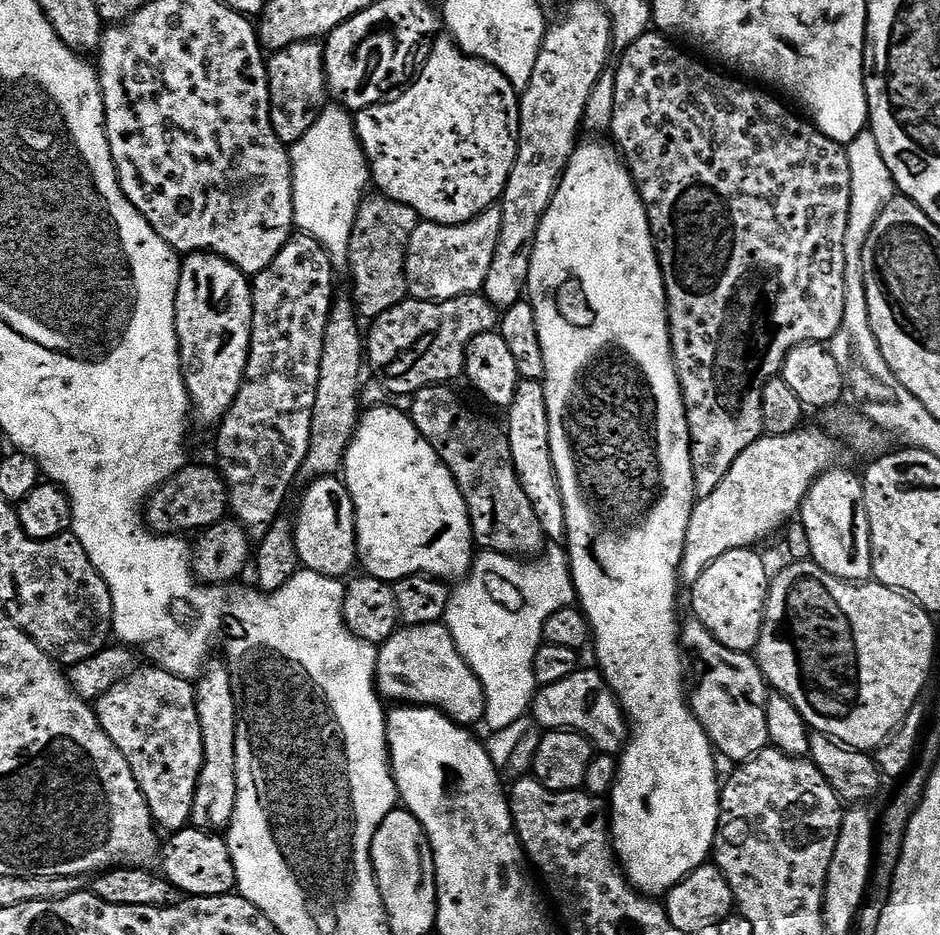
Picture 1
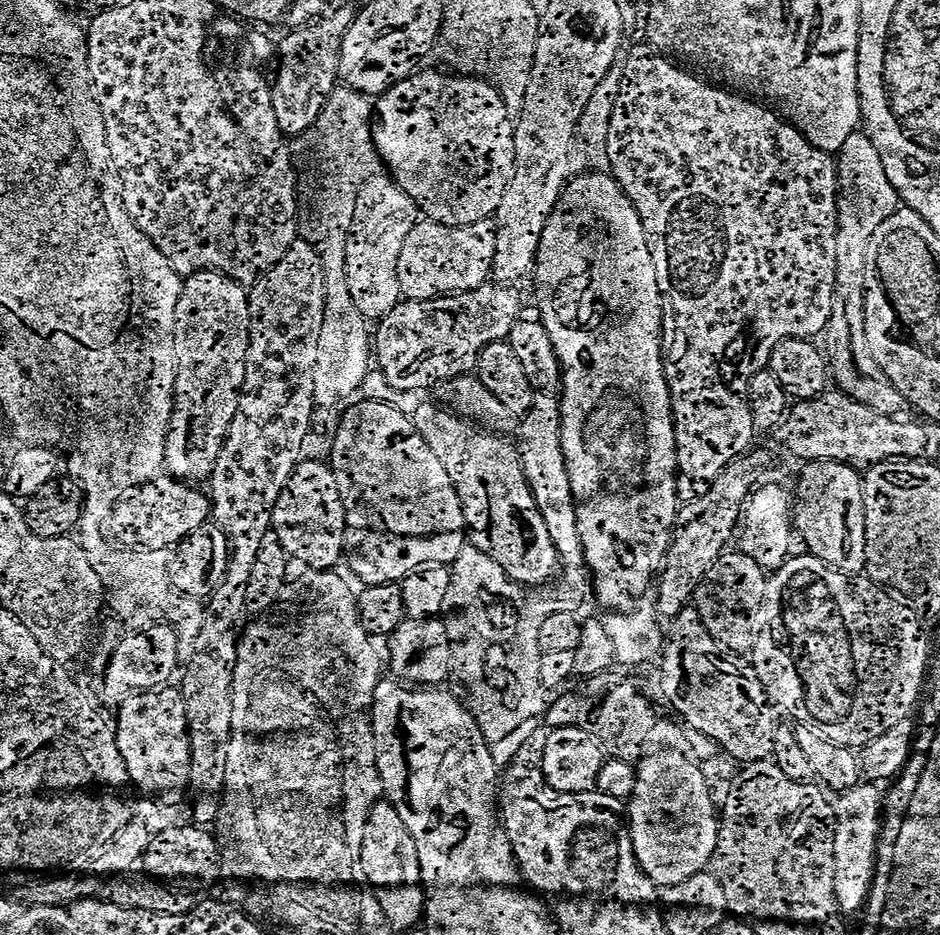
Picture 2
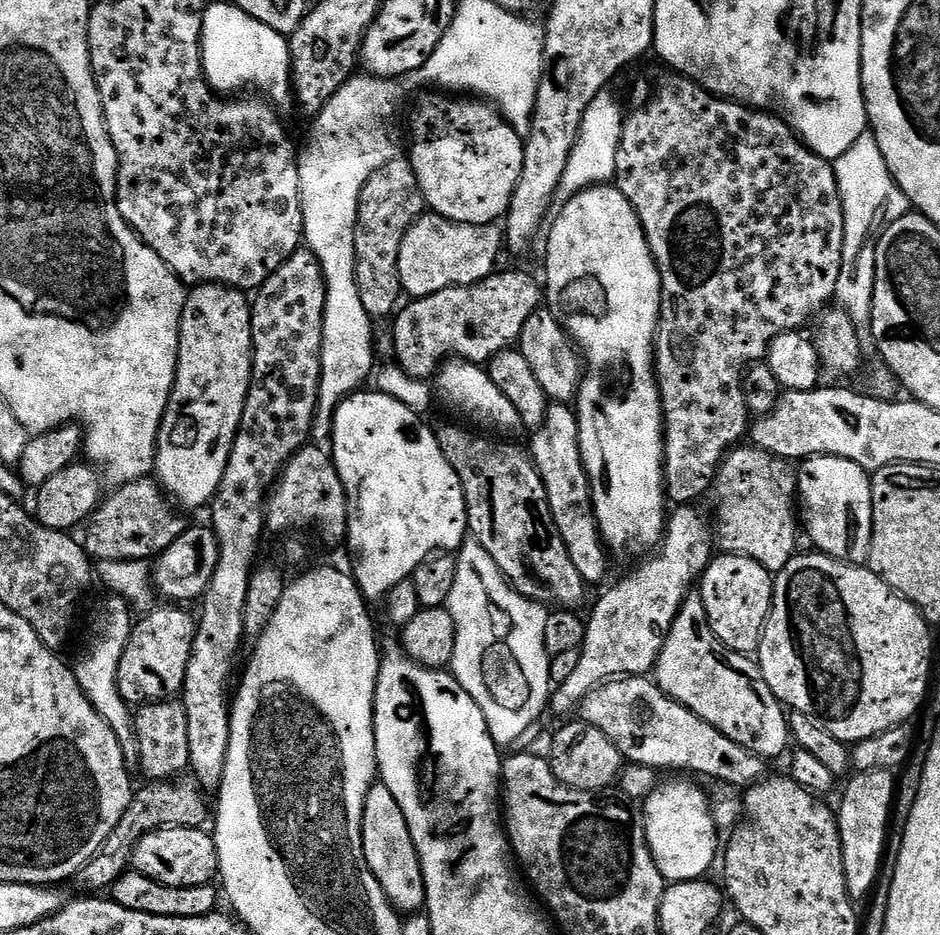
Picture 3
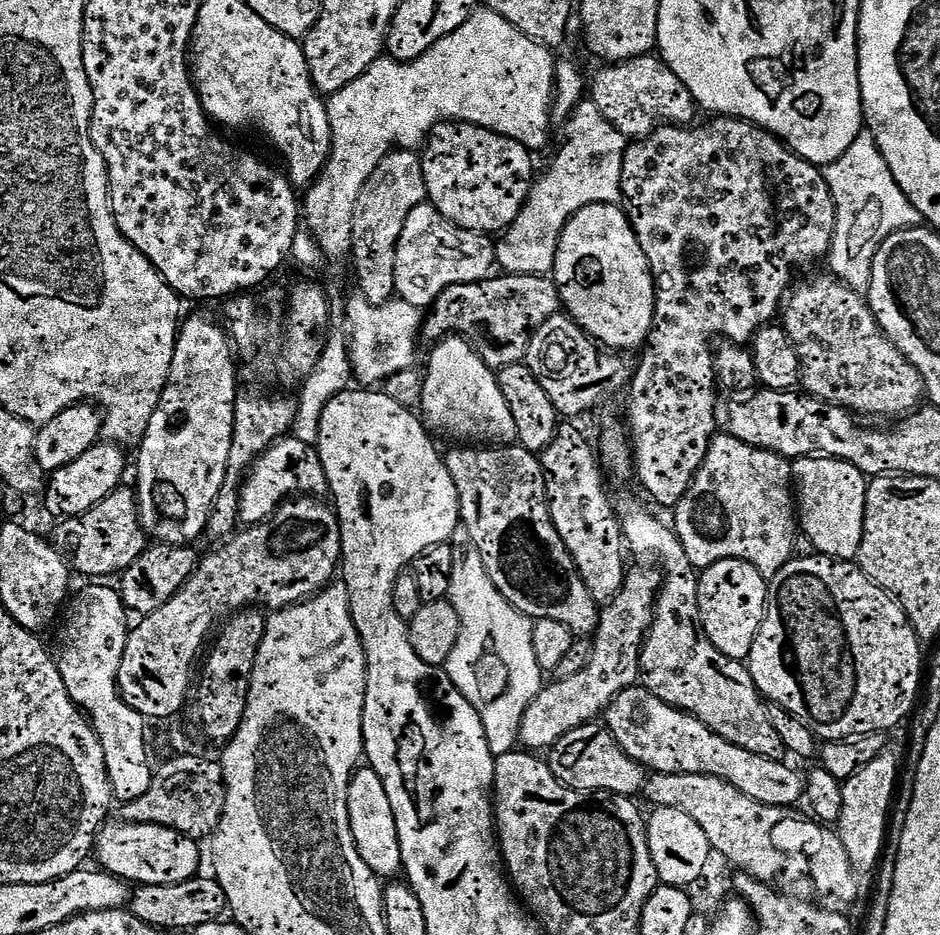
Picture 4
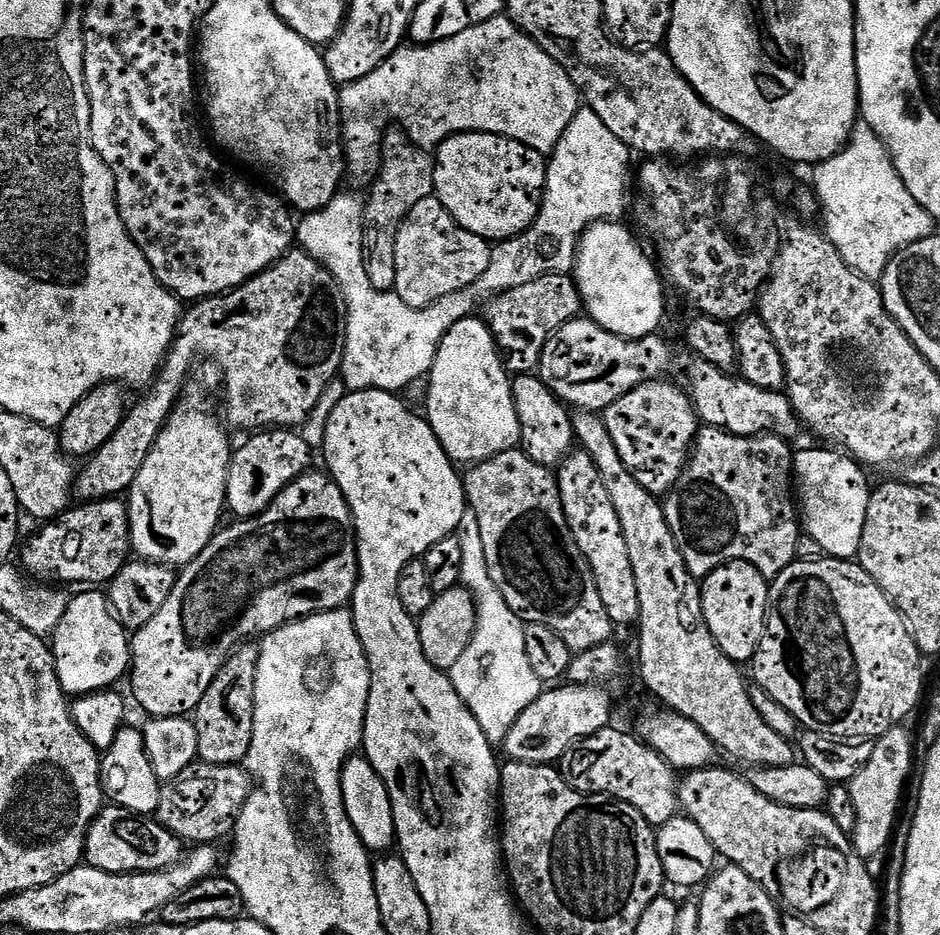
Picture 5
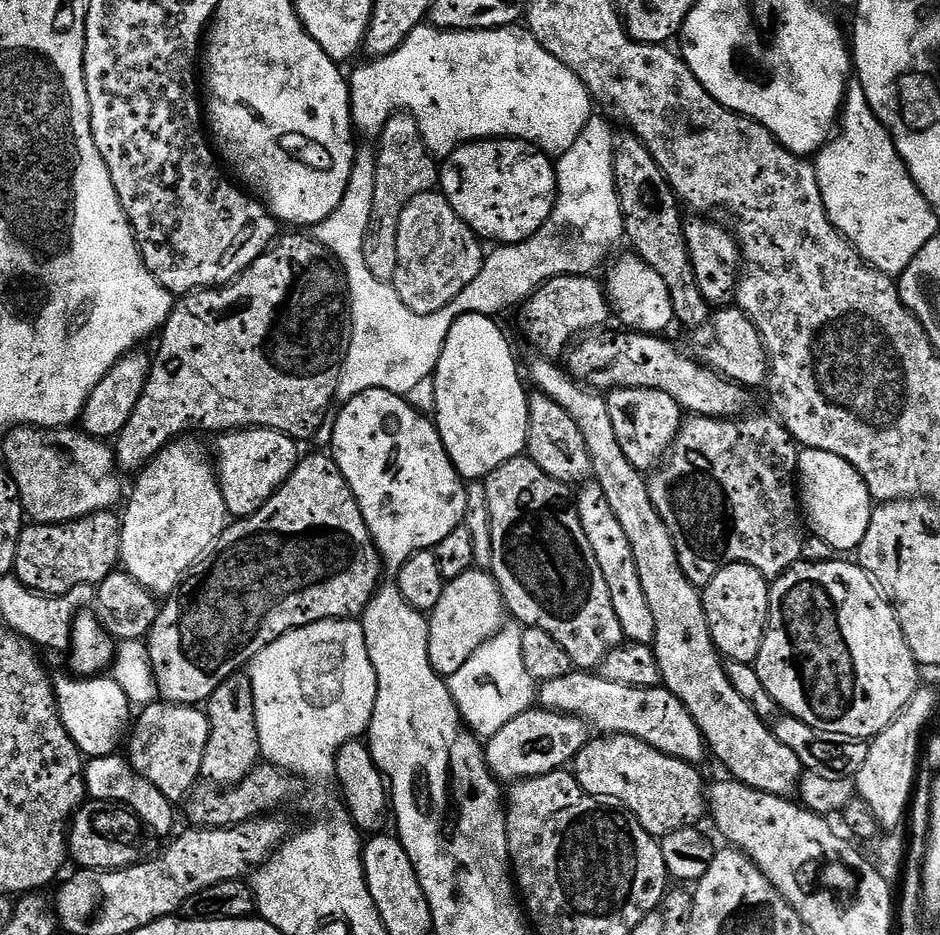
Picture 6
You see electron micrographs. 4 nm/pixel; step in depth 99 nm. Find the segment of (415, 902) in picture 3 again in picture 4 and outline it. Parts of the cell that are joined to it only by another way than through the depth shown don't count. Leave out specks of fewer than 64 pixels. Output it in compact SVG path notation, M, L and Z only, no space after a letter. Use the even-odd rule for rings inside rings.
M364 766L352 777L352 785L348 788L348 809L350 810L350 830L354 834L354 842L358 846L358 854L362 854L362 862L370 866L375 876L381 878L396 878L402 869L396 865L402 856L398 856L400 839L394 836L398 832L396 815L390 806L390 798L386 794L386 786L382 786L382 778L378 778L371 766ZM388 826L394 826L388 828Z

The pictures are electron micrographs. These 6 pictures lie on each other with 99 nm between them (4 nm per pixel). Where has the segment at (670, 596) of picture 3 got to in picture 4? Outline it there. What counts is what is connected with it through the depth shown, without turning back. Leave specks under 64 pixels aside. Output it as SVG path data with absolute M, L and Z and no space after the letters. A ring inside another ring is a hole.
M652 568L627 569L622 590L603 605L600 622L591 641L592 656L578 674L565 680L553 679L553 684L541 687L540 695L530 706L520 723L519 743L533 753L543 753L566 738L570 730L591 724L610 706L622 690L637 687L642 676L640 656L654 621L654 609L662 588L662 576Z

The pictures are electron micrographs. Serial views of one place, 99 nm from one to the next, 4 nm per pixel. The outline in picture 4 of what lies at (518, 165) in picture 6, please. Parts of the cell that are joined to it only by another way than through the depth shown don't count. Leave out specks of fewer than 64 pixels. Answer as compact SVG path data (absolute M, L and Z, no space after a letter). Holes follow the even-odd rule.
M437 124L426 141L422 159L428 200L450 222L466 230L503 233L518 218L534 189L533 153L476 124Z

